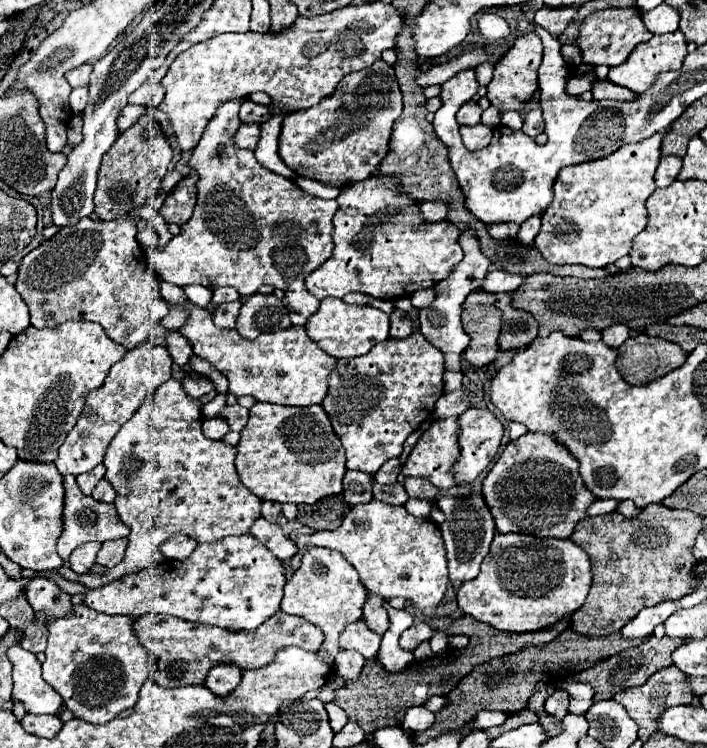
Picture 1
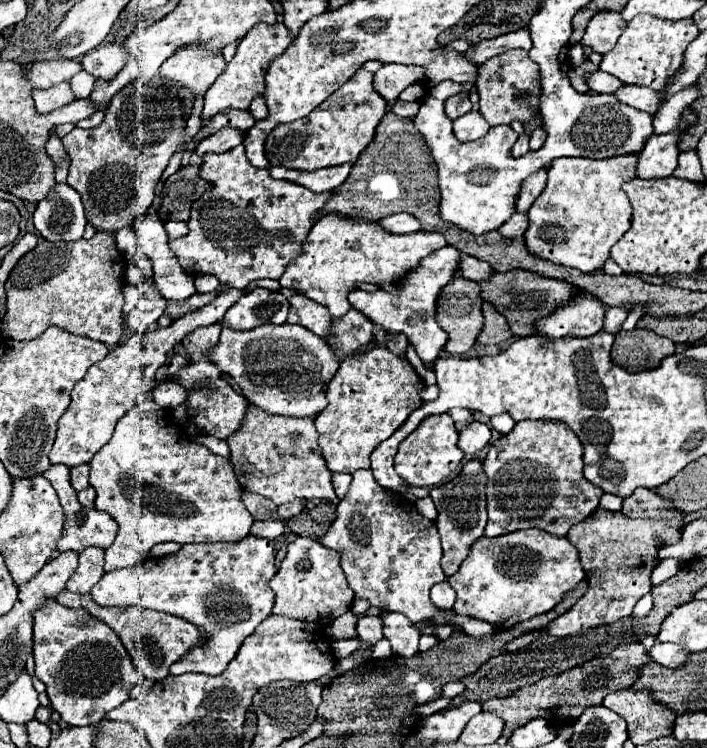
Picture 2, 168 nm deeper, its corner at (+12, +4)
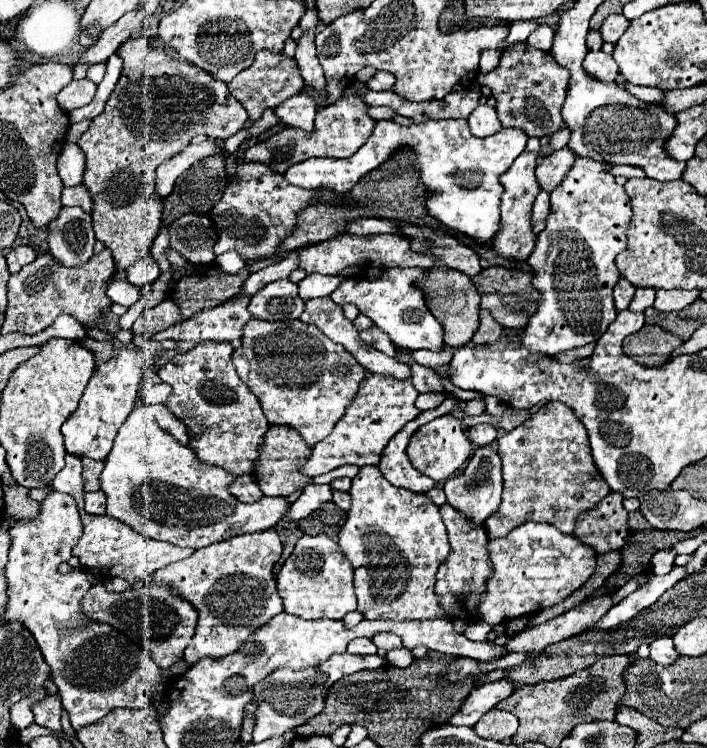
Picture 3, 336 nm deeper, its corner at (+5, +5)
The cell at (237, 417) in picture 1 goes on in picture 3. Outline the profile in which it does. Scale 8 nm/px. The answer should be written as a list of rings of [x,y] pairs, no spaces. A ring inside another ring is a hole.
[[[203,341],[187,353],[177,353],[159,369],[159,379],[173,387],[167,407],[189,429],[189,447],[209,465],[219,465],[231,473],[245,475],[253,471],[257,447],[267,431],[267,419],[257,397],[239,379],[231,363],[233,345],[219,341]]]

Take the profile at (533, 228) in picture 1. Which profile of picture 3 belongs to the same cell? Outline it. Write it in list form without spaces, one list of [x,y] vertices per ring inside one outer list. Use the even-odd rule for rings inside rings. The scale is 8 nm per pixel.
[[[559,149],[559,151],[553,151],[551,155],[543,157],[541,163],[537,165],[535,169],[535,177],[537,177],[537,183],[543,191],[551,193],[565,177],[567,173],[567,167],[571,167],[575,163],[575,155],[569,153],[569,149]]]

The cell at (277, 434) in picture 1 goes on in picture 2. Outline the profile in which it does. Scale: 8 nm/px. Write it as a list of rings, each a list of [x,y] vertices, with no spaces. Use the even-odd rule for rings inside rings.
[[[250,404],[240,430],[228,438],[228,446],[232,450],[230,462],[244,490],[266,496],[276,504],[292,502],[296,498],[322,498],[338,502],[332,488],[332,472],[320,456],[318,434],[312,418],[266,414]]]

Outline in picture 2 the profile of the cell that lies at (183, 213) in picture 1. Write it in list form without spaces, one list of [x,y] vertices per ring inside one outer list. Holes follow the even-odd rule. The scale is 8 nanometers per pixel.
[[[182,166],[176,174],[172,174],[162,190],[162,206],[158,210],[158,216],[162,222],[168,220],[184,220],[190,218],[190,208],[196,198],[204,190],[208,190],[208,182],[204,182],[200,176],[200,166]]]

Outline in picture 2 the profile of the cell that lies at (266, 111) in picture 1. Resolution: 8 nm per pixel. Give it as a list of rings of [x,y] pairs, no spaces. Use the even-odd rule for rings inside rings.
[[[138,80],[126,84],[106,108],[100,126],[82,130],[74,128],[62,138],[72,164],[68,184],[82,196],[86,218],[98,232],[118,232],[132,226],[132,222],[148,212],[154,200],[154,186],[168,166],[174,152],[184,148],[186,142],[200,142],[222,128],[250,130],[250,112],[228,108],[202,122],[196,136],[186,134],[186,108],[176,94],[174,86],[162,80],[142,84]]]

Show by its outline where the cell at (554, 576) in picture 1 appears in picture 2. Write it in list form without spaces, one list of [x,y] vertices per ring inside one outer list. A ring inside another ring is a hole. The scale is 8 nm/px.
[[[528,528],[496,538],[478,538],[472,544],[472,550],[468,558],[462,562],[460,570],[454,576],[450,576],[448,582],[456,590],[456,614],[486,620],[498,628],[512,628],[518,622],[530,620],[538,614],[552,610],[564,598],[564,594],[572,590],[582,578],[584,570],[580,566],[578,550],[568,542],[568,538],[560,538],[538,528]]]

